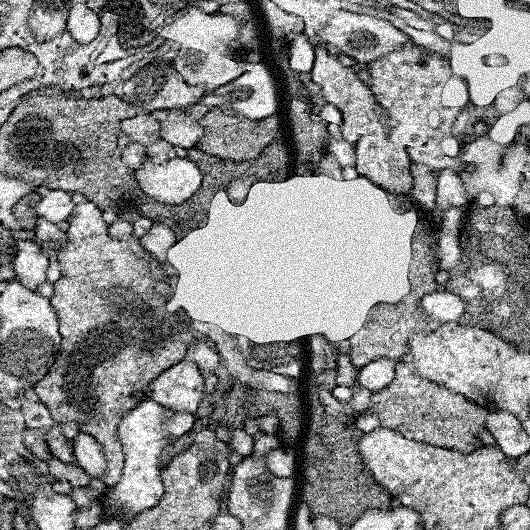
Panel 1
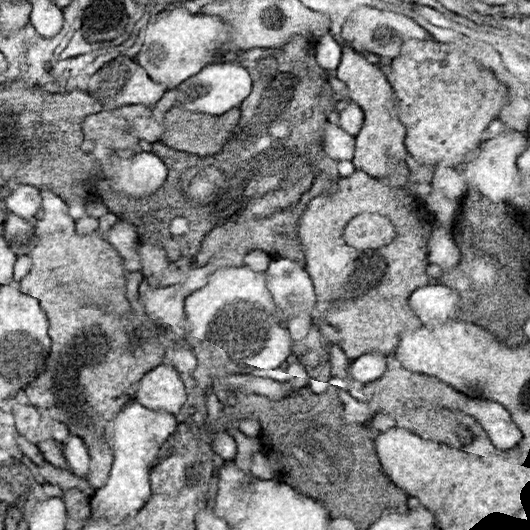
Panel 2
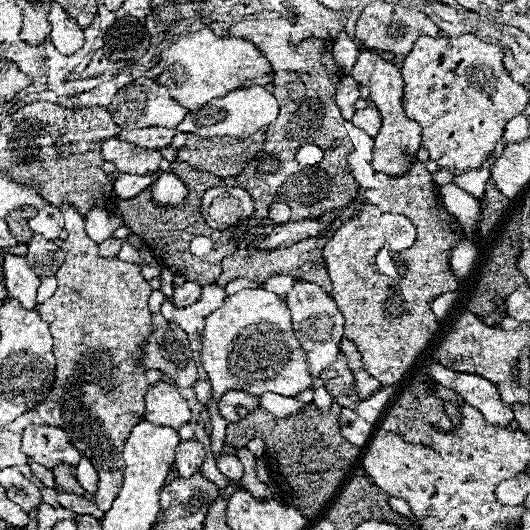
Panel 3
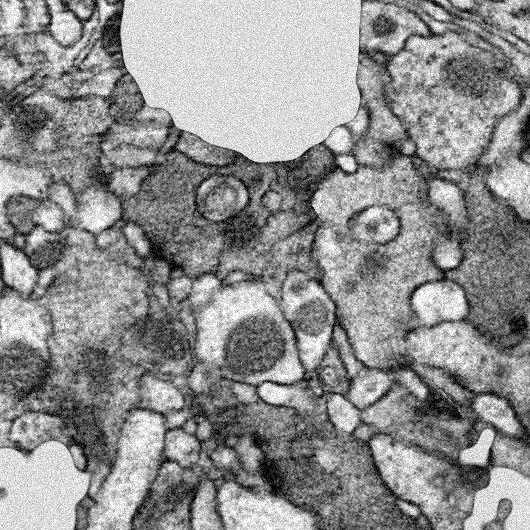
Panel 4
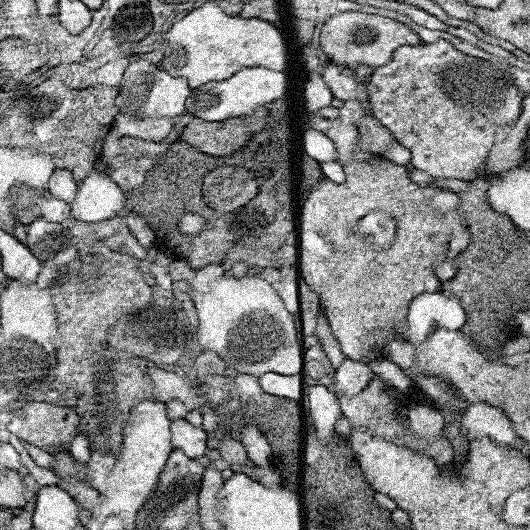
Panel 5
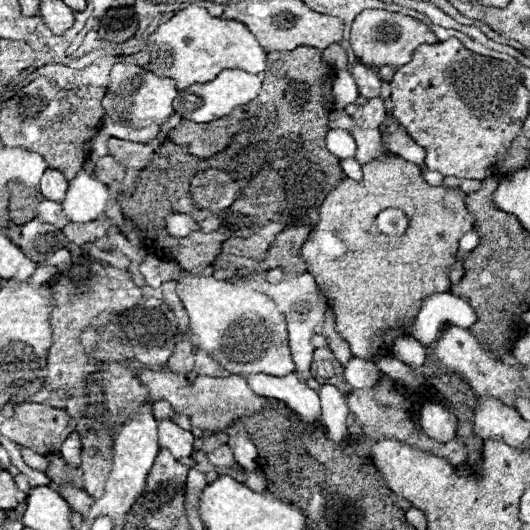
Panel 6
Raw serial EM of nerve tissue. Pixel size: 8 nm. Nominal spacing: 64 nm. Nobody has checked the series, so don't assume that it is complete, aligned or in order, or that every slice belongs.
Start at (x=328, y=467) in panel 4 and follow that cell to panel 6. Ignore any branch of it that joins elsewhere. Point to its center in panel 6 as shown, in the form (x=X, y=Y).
(x=337, y=492)

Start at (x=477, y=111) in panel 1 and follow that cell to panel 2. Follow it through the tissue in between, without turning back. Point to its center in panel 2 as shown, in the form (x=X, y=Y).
(x=517, y=114)

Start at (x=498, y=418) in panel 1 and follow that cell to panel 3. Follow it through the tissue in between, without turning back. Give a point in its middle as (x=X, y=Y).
(x=483, y=395)

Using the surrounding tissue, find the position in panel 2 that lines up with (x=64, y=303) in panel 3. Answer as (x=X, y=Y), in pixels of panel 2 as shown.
(x=41, y=281)

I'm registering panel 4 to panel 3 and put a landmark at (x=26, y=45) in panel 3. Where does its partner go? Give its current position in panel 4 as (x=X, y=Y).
(x=25, y=38)

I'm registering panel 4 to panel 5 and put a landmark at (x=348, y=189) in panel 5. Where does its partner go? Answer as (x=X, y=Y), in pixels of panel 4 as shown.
(x=357, y=180)

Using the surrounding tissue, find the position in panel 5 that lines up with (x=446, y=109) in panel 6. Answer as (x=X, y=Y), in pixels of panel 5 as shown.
(x=433, y=110)

